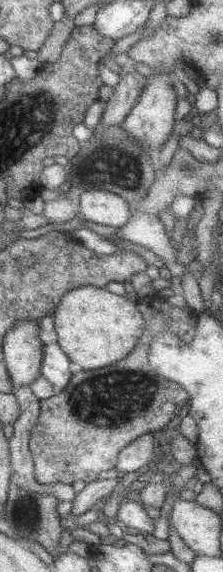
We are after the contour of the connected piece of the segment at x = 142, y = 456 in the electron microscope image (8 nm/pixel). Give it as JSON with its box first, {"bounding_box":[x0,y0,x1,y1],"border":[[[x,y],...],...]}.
{"bounding_box":[116,433,160,474],"border":[[[153,433],[142,435],[129,443],[120,454],[118,454],[118,463],[116,468],[120,474],[137,471],[143,465],[157,458],[160,448],[157,447]]]}

